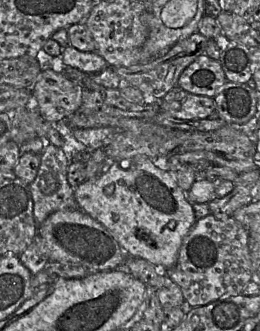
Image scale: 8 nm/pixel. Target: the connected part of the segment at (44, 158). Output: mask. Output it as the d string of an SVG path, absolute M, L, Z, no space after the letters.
M47 144L40 155L37 176L29 184L37 226L56 211L80 209L75 201L74 190L67 180L70 162L63 149Z

